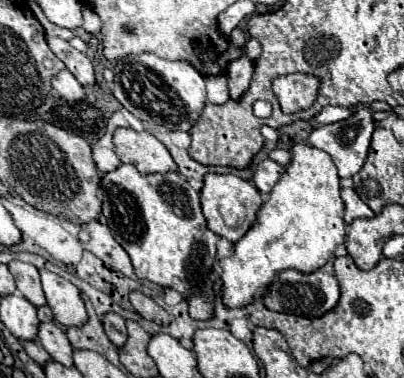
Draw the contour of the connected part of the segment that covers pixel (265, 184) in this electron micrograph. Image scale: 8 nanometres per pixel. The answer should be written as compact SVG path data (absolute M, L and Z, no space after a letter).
M267 158L267 160L257 164L255 176L253 176L253 184L257 186L257 190L261 194L269 194L281 174L283 174L283 168L277 162L273 162L271 158Z

